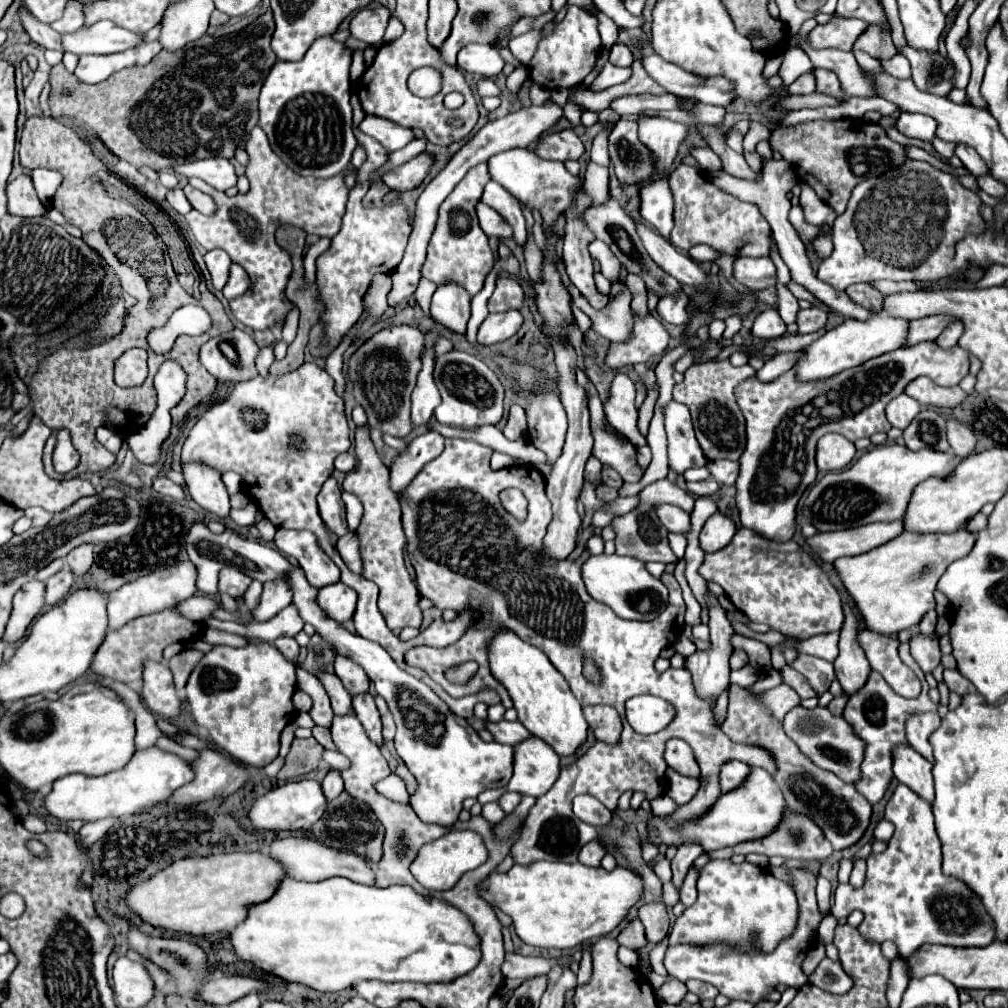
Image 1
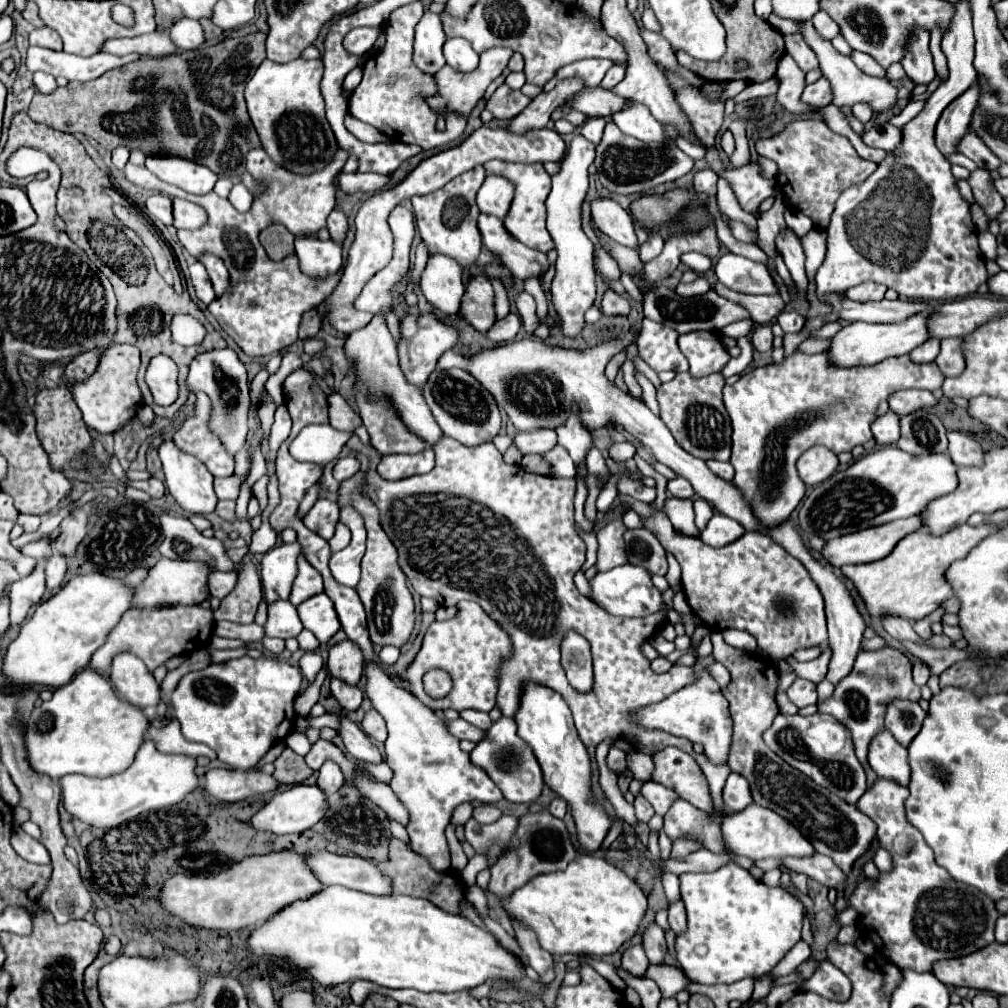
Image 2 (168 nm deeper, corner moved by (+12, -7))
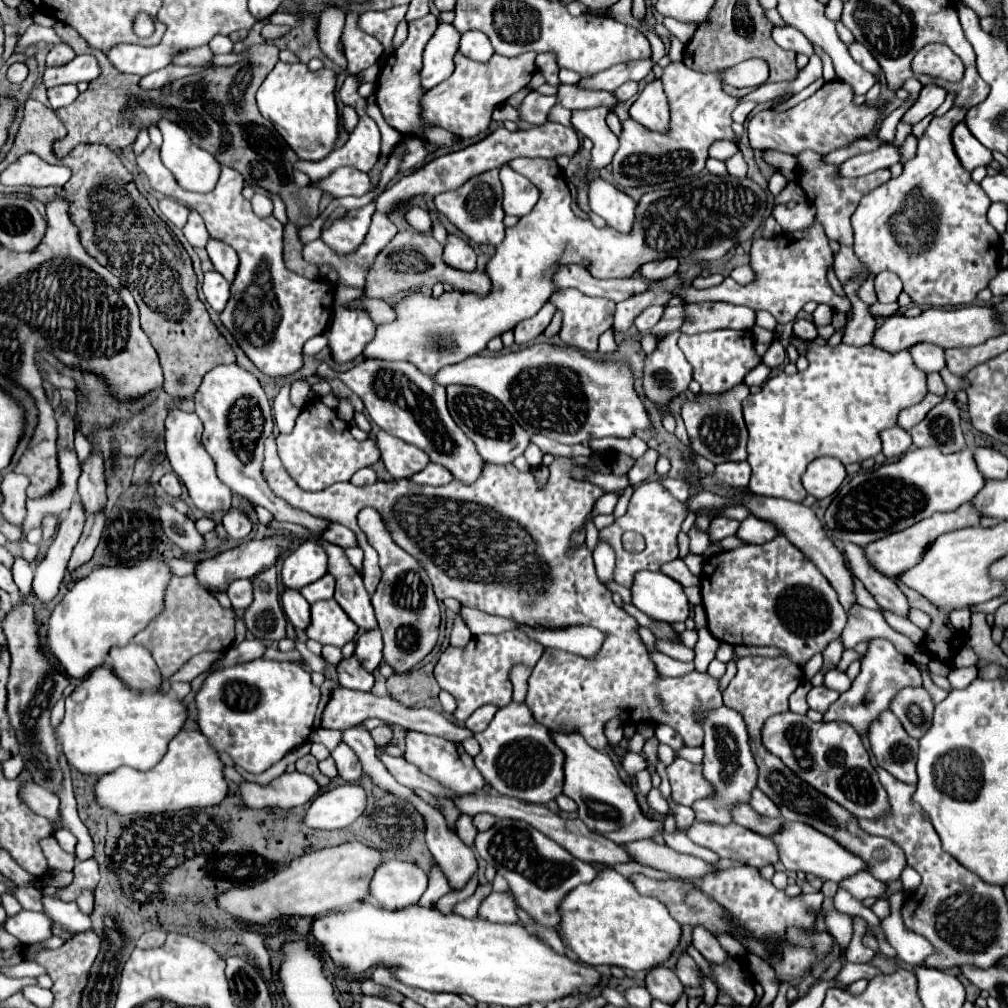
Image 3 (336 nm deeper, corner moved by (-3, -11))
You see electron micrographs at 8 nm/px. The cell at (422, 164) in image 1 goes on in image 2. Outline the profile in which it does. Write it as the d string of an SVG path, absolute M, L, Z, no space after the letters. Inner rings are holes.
M341 173L339 175L339 187L345 193L357 193L357 191L377 193L387 189L389 181L391 181L391 175L381 175L381 173Z

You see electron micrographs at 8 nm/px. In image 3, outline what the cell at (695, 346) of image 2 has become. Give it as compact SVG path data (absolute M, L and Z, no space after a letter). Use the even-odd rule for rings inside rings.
M710 331L704 335L680 335L682 353L694 367L694 381L700 383L704 393L724 393L738 385L748 371L760 363L760 355L754 349L752 331Z

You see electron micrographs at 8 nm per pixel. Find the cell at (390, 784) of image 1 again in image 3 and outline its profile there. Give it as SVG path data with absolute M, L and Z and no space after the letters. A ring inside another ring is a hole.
M434 863L432 865L432 869L430 869L430 883L428 883L428 889L426 889L426 893L422 895L422 899L418 901L418 905L422 905L422 907L434 907L436 905L436 901L442 897L442 895L446 895L448 891L450 891L450 887L448 887L448 883L444 881L446 877L444 875L440 875L442 871L438 869L438 865Z

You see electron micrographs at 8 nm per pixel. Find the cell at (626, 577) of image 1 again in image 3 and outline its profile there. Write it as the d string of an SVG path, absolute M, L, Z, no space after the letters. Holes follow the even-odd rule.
M660 571L636 573L630 591L632 603L652 619L674 623L688 618L690 605L684 587Z

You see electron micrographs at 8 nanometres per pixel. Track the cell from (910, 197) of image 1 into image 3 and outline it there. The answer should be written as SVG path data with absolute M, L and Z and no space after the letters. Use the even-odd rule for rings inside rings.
M952 107L944 117L934 117L924 137L918 139L916 157L904 165L904 173L862 197L852 215L854 253L864 265L868 265L870 275L894 271L902 279L904 291L912 301L926 307L970 305L976 299L976 293L986 289L988 281L998 273L998 257L1002 253L1000 235L986 219L992 201L984 189L970 179L970 171L960 165L950 141L952 129L964 119L964 115L964 109Z

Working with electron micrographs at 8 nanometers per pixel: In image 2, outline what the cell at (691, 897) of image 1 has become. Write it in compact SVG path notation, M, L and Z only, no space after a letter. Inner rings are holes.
M681 899L669 903L669 925L671 925L671 929L673 929L677 935L679 935L681 931L685 931L685 927L687 927L685 905L683 905Z

